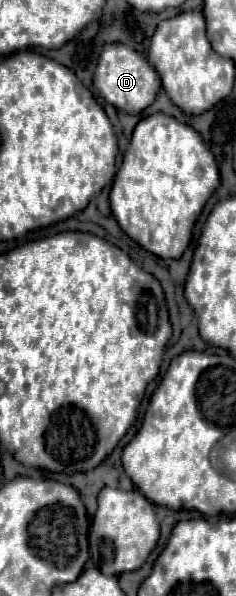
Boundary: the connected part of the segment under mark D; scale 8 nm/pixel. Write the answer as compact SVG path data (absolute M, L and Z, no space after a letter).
M108 44L102 50L94 72L94 88L114 108L126 114L140 114L144 108L148 108L154 102L156 92L160 90L160 80L158 72L154 72L154 68L136 50L124 44Z

